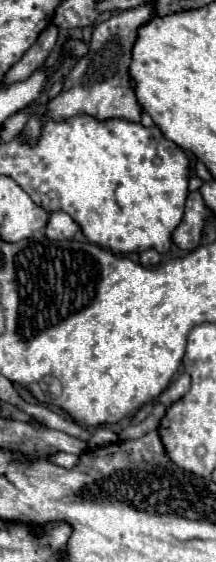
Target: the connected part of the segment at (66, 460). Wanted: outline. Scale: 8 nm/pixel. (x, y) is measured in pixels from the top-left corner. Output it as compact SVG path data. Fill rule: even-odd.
M54 453L54 455L48 455L48 461L50 463L54 463L54 465L60 465L60 467L66 467L66 469L70 469L70 467L74 467L76 465L76 461L78 461L78 457L76 455L70 455L70 453Z

